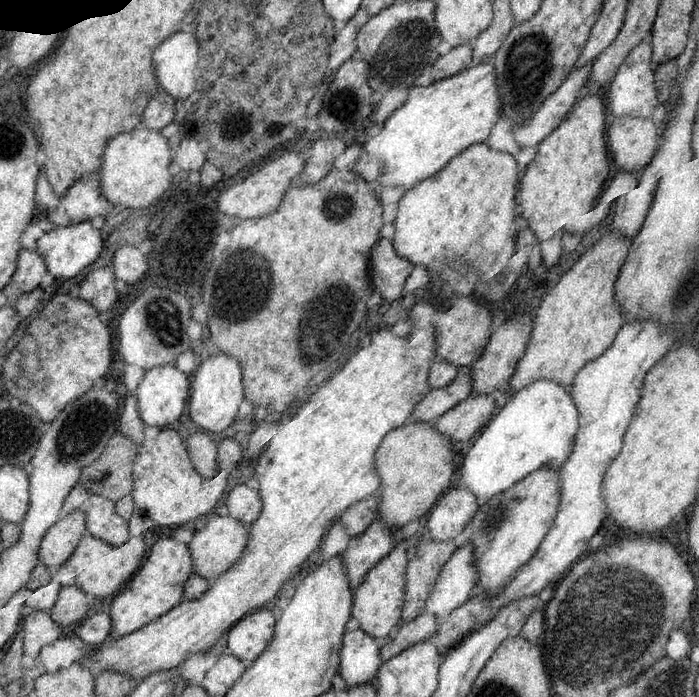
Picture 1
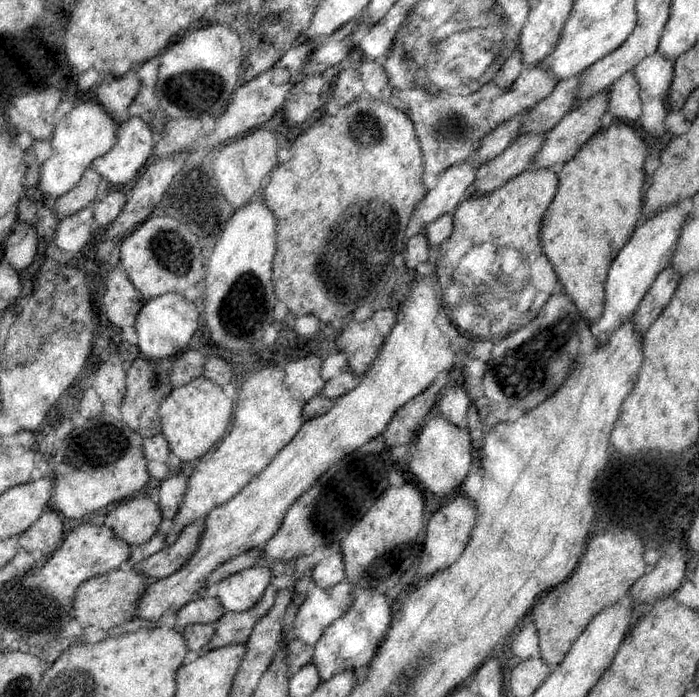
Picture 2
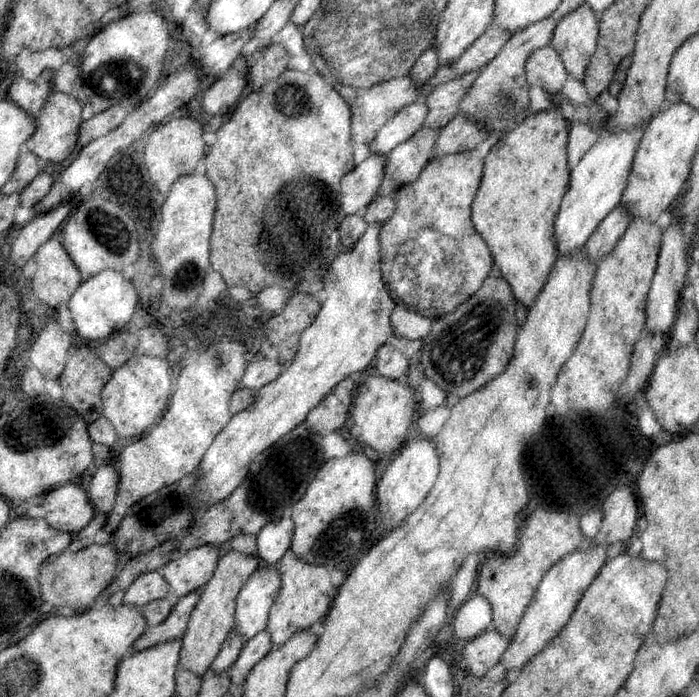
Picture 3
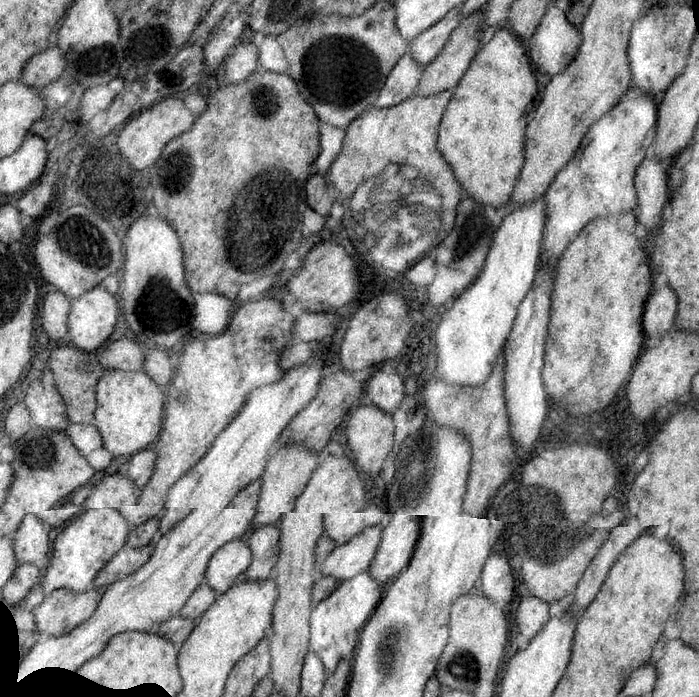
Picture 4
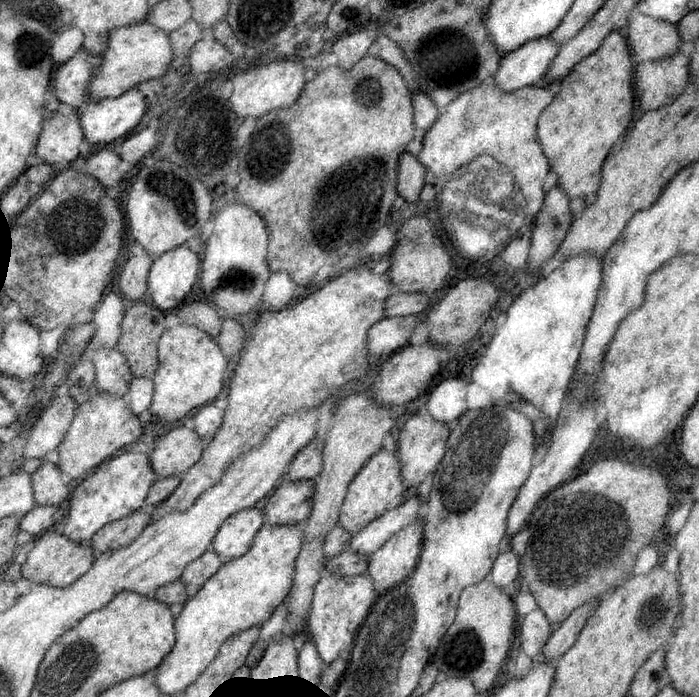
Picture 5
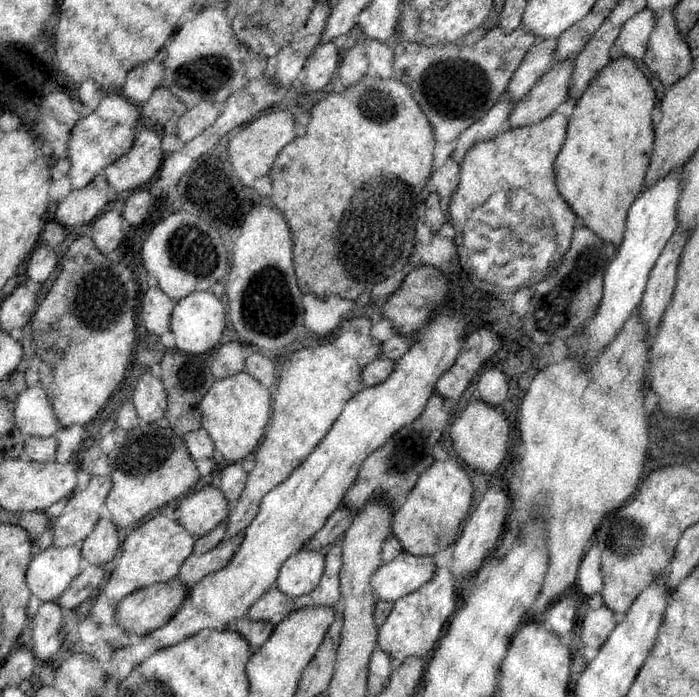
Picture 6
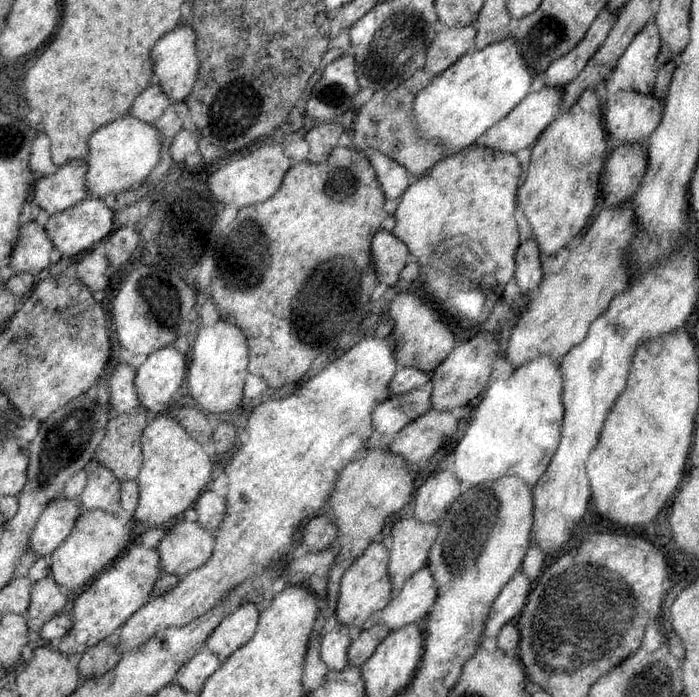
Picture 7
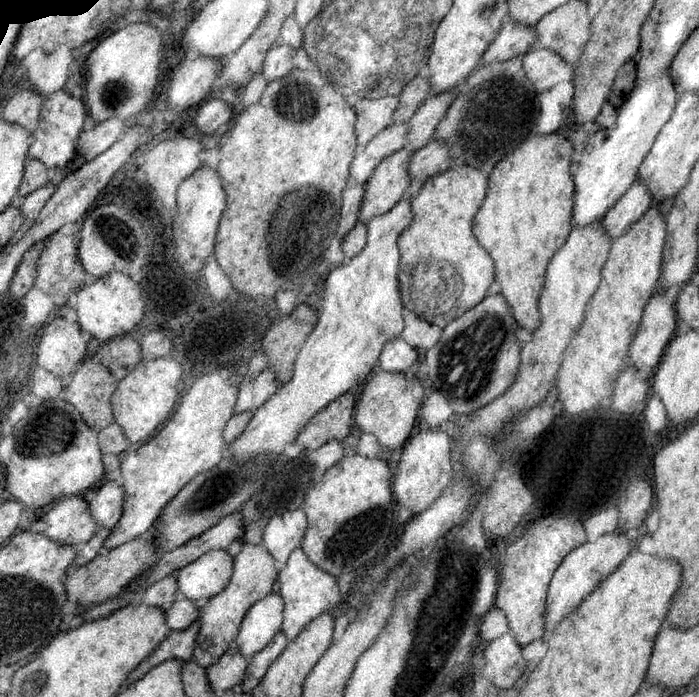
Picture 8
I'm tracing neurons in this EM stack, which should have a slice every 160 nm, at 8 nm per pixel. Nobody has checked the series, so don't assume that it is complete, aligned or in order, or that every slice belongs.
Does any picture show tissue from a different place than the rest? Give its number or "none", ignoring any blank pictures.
none

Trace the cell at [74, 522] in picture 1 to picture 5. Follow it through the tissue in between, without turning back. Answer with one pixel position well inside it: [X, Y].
[52, 428]

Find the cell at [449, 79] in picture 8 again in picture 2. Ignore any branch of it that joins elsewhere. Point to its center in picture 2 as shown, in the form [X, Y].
[547, 19]

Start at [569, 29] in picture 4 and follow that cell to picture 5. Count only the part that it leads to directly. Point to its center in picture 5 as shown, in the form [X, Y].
[658, 83]

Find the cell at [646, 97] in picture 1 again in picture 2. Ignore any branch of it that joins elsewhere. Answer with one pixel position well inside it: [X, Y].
[691, 9]

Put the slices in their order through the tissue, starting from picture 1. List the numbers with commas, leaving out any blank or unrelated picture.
1, 7, 5, 4, 6, 2, 3, 8

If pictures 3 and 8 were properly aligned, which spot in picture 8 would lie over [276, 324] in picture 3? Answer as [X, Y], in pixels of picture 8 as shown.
[288, 333]

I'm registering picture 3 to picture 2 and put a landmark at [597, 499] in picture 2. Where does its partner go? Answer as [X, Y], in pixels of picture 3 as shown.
[542, 471]

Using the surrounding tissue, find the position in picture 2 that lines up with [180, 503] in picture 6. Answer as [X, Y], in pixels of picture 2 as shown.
[130, 507]

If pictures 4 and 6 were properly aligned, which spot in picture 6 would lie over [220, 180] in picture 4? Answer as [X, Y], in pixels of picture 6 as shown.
[333, 191]

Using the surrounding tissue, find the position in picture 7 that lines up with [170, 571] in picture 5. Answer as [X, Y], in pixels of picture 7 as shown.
[169, 668]

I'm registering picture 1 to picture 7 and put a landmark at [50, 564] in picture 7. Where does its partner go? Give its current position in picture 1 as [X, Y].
[46, 579]

